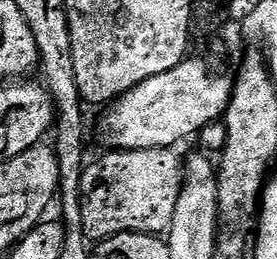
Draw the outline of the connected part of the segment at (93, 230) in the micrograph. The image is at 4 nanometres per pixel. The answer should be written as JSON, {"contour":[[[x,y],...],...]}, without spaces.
{"contour":[[[112,149],[111,154],[107,154],[104,158],[99,158],[95,163],[93,161],[84,169],[83,179],[80,180],[80,202],[81,213],[84,216],[84,232],[88,239],[106,240],[113,237],[114,234],[153,234],[156,236],[166,235],[173,224],[173,214],[177,212],[177,198],[181,196],[181,188],[183,187],[183,162],[181,158],[175,155],[174,149],[169,150],[121,150]]]}

